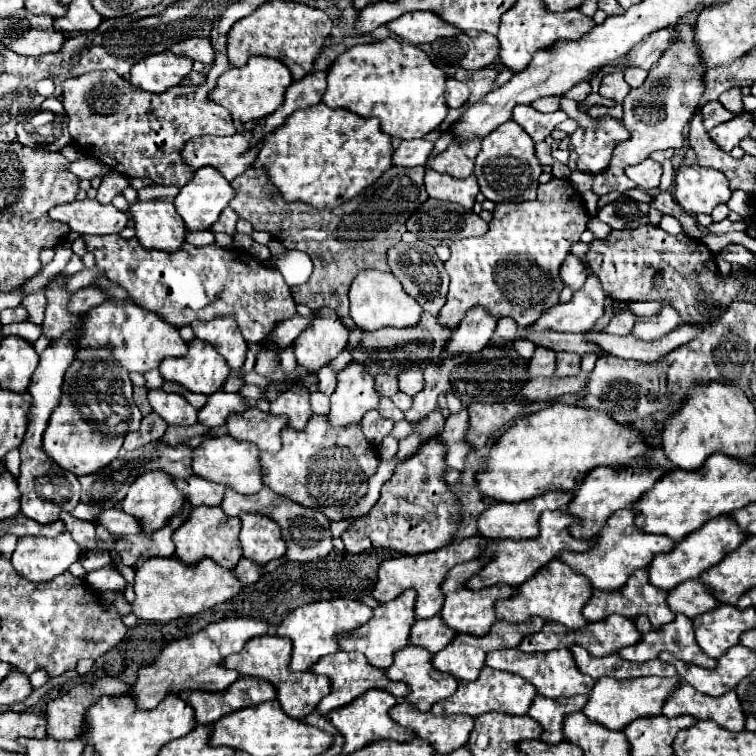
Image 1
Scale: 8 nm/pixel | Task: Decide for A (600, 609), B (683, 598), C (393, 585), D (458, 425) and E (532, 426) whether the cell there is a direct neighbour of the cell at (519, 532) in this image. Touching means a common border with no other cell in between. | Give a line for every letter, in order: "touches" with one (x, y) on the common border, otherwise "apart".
A: apart
B: apart
C: touches (484, 536)
D: apart
E: touches (531, 498)

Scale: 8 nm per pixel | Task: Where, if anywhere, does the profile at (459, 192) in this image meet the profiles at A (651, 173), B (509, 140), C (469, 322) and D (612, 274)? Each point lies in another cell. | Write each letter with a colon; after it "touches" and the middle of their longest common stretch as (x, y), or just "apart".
A: apart
B: touches (477, 181)
C: apart
D: apart

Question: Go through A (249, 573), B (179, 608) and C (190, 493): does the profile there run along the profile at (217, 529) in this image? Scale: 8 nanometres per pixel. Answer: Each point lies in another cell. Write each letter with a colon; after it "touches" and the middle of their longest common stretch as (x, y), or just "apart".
A: touches (238, 563)
B: touches (199, 561)
C: touches (206, 506)

